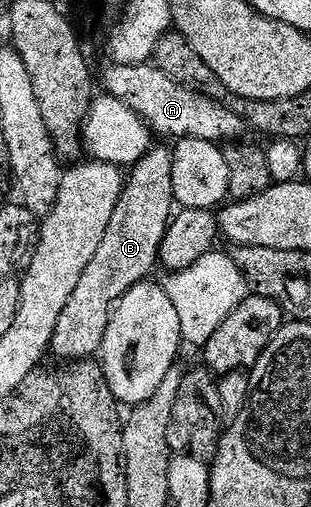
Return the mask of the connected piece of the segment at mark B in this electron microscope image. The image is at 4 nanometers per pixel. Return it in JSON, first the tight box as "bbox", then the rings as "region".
{"bbox":[50,146,175,361],"region":[[[153,146],[138,163],[131,165],[118,206],[114,206],[114,215],[110,217],[110,226],[106,226],[106,235],[90,266],[82,273],[74,294],[70,294],[70,302],[66,302],[62,318],[58,318],[58,326],[54,326],[50,352],[60,359],[57,361],[87,360],[103,349],[113,308],[134,285],[145,283],[151,277],[148,275],[152,267],[157,267],[162,238],[174,215],[175,204],[172,148]]]}

